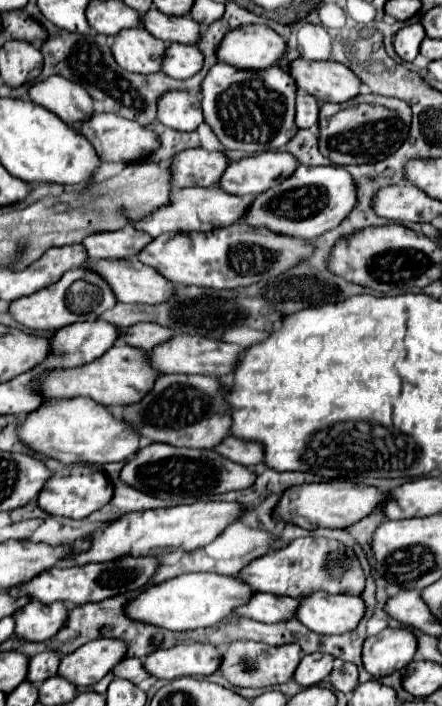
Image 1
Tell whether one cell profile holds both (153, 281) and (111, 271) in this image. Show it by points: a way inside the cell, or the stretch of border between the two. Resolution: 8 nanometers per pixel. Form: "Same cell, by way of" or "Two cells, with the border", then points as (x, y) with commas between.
Same cell, by way of (134, 273)

